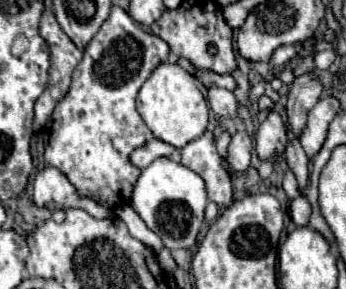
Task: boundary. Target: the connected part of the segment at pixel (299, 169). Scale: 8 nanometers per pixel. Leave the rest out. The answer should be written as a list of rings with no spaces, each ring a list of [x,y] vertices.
[[[289,131],[289,145],[287,145],[287,151],[285,151],[285,161],[289,165],[289,169],[295,173],[297,177],[297,187],[299,187],[299,193],[303,195],[305,187],[307,187],[307,155],[303,151],[303,147],[299,145],[299,139],[293,137],[293,133]]]

